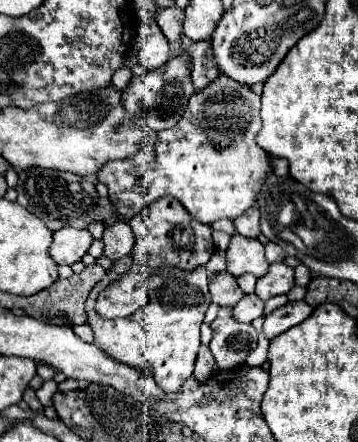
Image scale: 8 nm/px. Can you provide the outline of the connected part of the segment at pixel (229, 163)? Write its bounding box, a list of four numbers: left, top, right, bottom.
[98,74,272,224]

